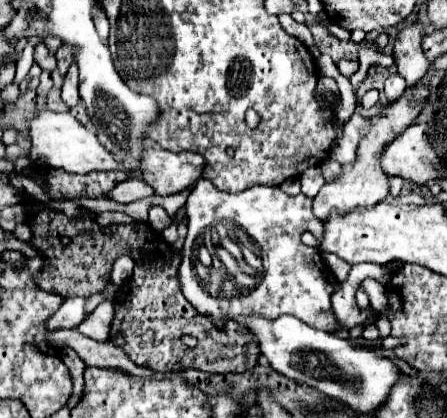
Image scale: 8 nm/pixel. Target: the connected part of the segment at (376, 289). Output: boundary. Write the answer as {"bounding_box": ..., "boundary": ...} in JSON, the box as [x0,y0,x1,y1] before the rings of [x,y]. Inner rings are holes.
{"bounding_box":[362,279,388,313],"boundary":[[[374,279],[362,281],[362,287],[364,287],[364,291],[366,291],[368,297],[370,297],[372,309],[376,309],[376,313],[380,313],[380,309],[384,309],[384,305],[388,305],[388,291],[386,291],[386,287],[380,285],[380,283],[374,281]]]}

